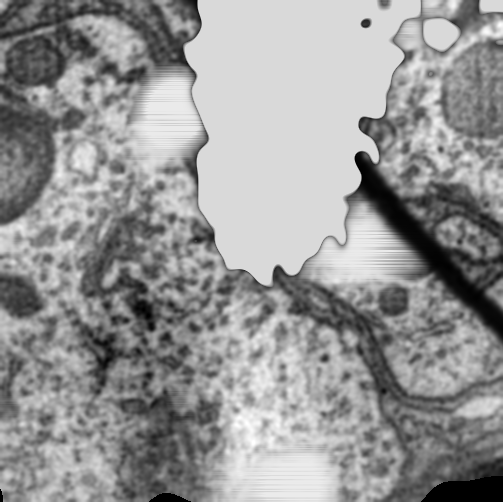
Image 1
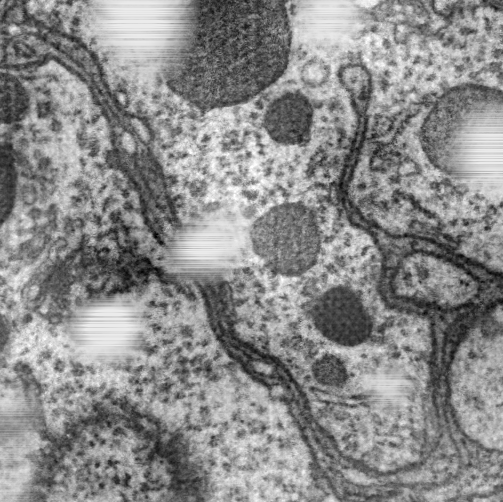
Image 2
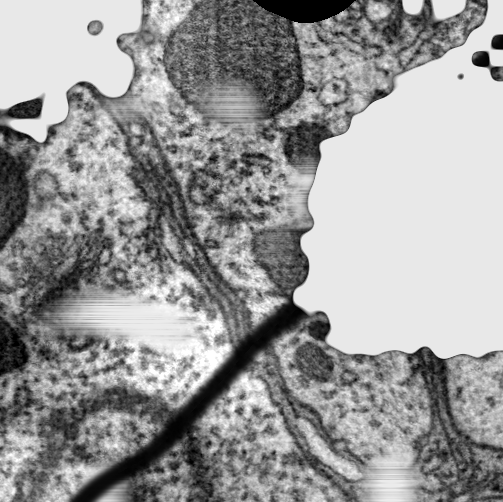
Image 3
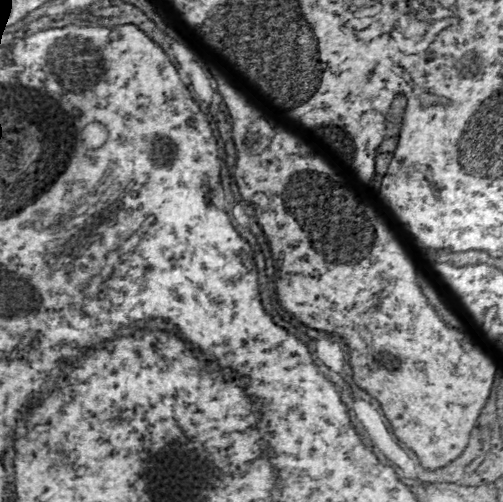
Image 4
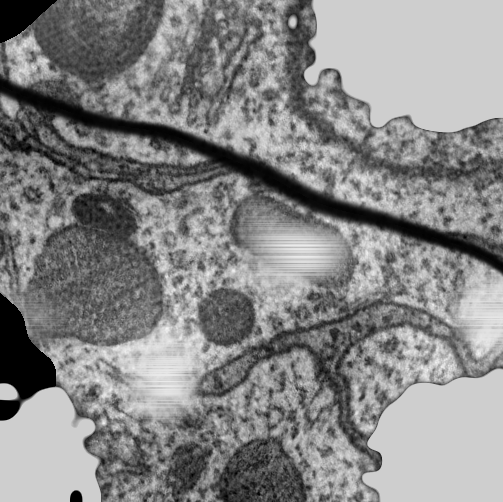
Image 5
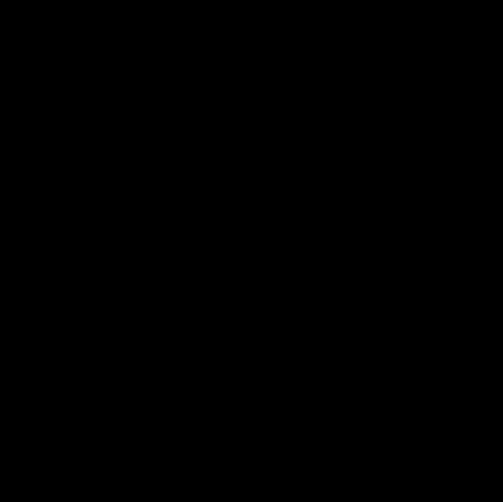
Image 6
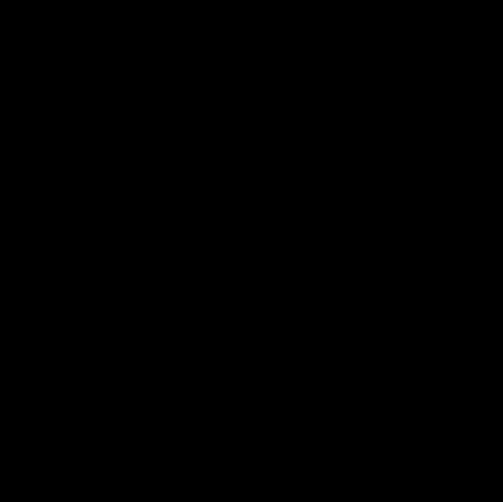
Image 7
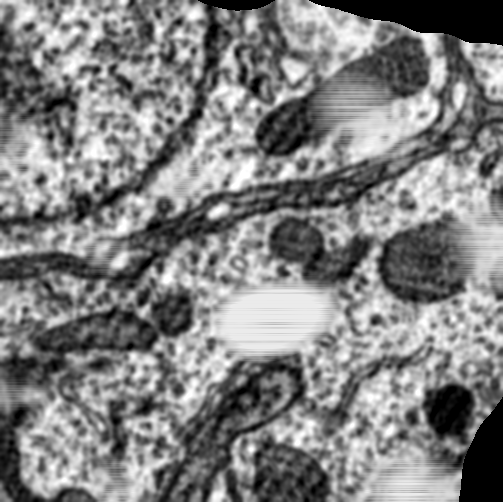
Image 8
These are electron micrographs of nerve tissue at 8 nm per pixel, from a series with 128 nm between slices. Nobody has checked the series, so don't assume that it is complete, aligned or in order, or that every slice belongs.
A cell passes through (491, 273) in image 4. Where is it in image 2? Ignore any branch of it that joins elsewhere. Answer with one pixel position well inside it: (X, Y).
(424, 277)

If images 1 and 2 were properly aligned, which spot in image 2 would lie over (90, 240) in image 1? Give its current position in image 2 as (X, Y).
(44, 271)

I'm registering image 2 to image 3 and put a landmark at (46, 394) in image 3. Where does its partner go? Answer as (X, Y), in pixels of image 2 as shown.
(30, 379)

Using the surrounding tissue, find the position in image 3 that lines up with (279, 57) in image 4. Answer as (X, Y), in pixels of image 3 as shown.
(256, 67)

